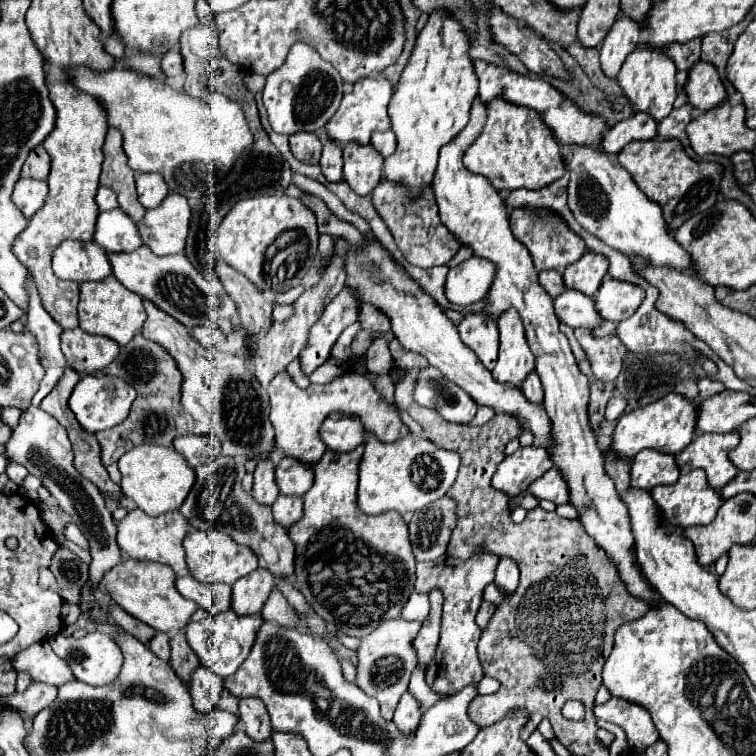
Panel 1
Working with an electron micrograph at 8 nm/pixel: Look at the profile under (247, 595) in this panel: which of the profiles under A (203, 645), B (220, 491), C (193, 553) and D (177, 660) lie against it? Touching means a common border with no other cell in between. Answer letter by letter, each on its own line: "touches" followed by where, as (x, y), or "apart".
A: touches (242, 615)
B: touches (268, 572)
C: touches (244, 576)
D: apart

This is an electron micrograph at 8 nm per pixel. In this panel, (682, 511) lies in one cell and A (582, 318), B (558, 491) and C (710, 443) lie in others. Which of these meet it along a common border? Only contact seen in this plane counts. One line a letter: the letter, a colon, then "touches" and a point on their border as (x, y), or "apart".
A: apart
B: apart
C: touches (705, 477)

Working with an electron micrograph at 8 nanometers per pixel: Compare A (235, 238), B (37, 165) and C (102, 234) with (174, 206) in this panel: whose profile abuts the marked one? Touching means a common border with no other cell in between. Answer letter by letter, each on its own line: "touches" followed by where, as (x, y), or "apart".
A: apart
B: apart
C: touches (138, 234)

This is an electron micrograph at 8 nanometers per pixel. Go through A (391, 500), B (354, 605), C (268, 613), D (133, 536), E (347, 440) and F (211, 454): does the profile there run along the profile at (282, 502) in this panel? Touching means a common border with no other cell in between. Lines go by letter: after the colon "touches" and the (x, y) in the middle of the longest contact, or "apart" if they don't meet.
A: apart
B: touches (301, 514)
C: apart
D: apart
E: apart
F: apart

